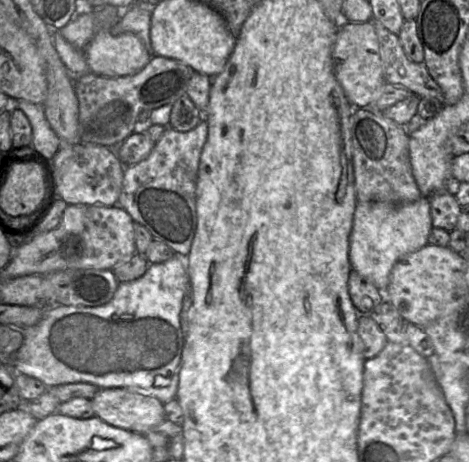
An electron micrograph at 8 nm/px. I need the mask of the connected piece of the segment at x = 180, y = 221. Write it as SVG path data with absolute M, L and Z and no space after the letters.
M204 120L187 132L168 126L147 158L125 166L118 205L145 226L153 239L167 244L178 256L188 256L197 230L197 178L207 136L208 125Z

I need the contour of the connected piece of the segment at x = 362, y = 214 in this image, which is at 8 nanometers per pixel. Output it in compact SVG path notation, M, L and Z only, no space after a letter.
M420 197L404 204L388 202L357 202L349 238L349 262L352 270L368 278L385 293L391 270L402 257L428 244L432 230L430 201Z

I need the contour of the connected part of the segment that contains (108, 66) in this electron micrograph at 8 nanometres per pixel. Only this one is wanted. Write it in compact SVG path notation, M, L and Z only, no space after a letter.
M103 5L91 9L94 11L95 17L98 18L99 31L83 50L89 72L105 77L122 77L137 73L149 63L151 55L135 34L125 32L113 35L111 33L111 28L120 20L123 10L113 5Z

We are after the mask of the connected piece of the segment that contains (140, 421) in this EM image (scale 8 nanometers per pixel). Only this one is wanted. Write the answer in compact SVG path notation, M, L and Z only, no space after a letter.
M100 389L91 402L96 417L139 434L146 434L166 419L158 399L127 389Z

